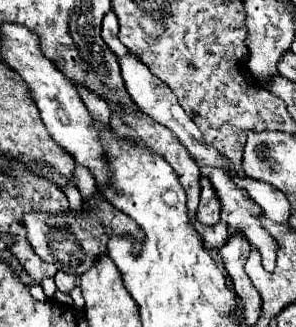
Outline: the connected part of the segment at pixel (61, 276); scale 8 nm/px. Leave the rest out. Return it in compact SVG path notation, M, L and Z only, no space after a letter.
M58 270L58 272L56 272L54 280L56 280L58 290L60 290L60 292L66 292L66 294L68 294L68 292L72 290L72 286L74 286L74 276L70 276L70 274L62 272L62 270Z

